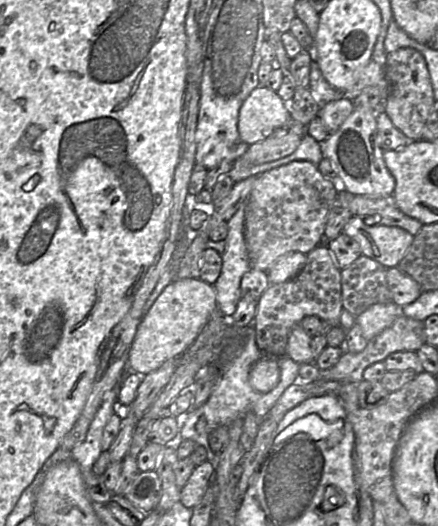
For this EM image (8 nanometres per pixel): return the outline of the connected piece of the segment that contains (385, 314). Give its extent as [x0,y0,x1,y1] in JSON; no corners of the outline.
[355,301,401,341]

